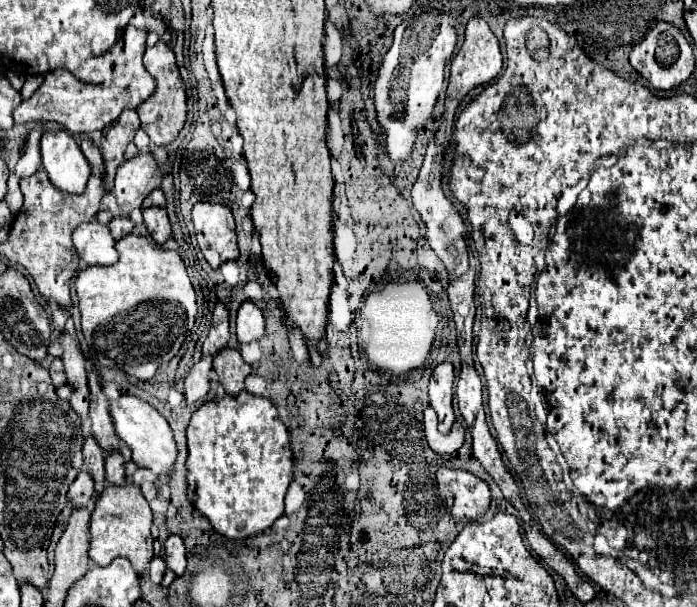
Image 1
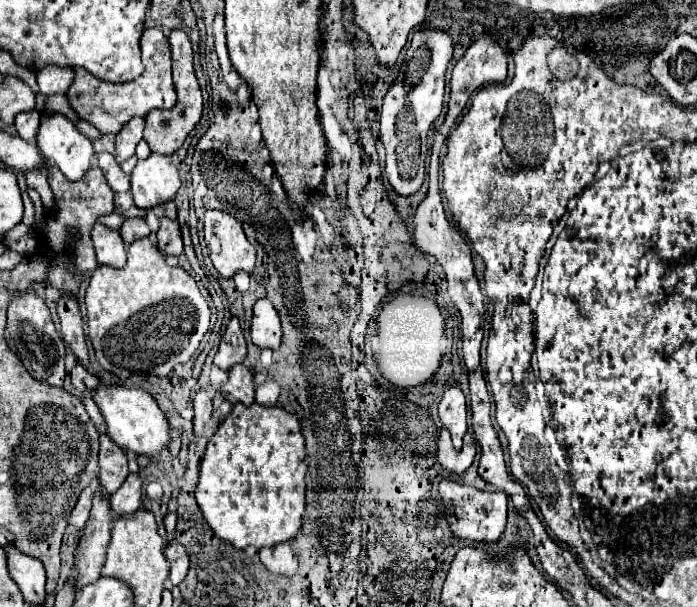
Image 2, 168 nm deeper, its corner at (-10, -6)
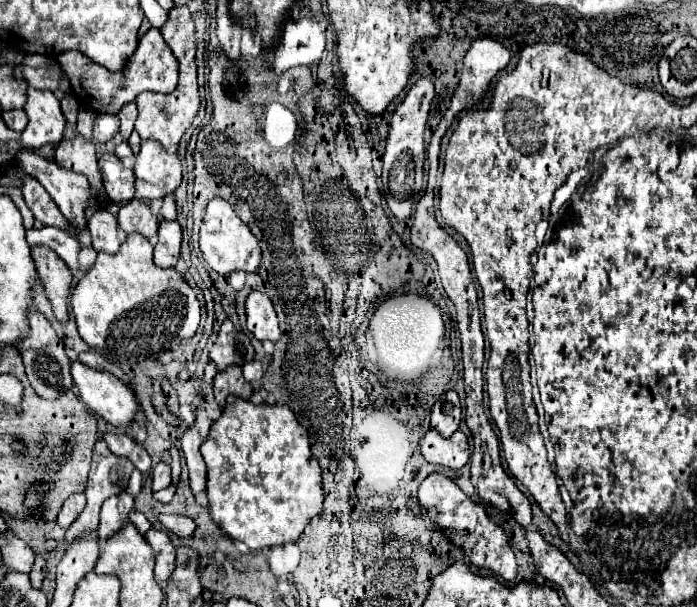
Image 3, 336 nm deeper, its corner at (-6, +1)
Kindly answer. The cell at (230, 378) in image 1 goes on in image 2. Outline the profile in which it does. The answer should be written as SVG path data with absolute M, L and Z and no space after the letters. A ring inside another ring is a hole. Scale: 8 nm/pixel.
M238 363L228 373L230 373L230 379L222 385L224 399L228 399L230 403L252 405L254 403L254 381L252 381L250 367Z

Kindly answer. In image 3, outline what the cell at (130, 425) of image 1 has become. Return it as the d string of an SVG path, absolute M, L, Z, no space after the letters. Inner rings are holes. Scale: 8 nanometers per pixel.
M72 360L70 372L72 372L74 384L76 384L78 390L80 390L80 398L84 400L84 404L86 404L96 416L102 416L106 422L110 422L110 424L116 426L116 428L122 428L122 426L132 424L132 420L134 420L134 416L136 416L136 410L138 410L138 402L136 402L134 392L132 392L122 380L118 380L118 378L112 376L110 372L94 370L94 368L90 368L90 366L84 366L80 360Z

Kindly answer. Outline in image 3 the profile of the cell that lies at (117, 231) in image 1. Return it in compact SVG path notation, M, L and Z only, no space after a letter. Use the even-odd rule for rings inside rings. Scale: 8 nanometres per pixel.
M132 198L124 206L120 206L118 226L126 234L138 232L138 234L146 236L148 240L152 240L158 232L158 218L156 218L156 214L152 214L152 210L146 202Z

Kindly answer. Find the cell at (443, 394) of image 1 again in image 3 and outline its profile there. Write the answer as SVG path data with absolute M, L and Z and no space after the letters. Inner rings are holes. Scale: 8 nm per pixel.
M448 390L442 400L434 402L430 412L430 426L440 432L442 438L450 438L460 424L460 400L454 390Z

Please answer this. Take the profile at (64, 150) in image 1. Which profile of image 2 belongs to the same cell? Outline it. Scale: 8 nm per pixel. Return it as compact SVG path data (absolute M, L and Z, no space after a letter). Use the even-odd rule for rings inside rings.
M62 115L42 117L36 141L42 155L50 163L56 163L70 181L80 181L92 167L94 149L90 139Z

